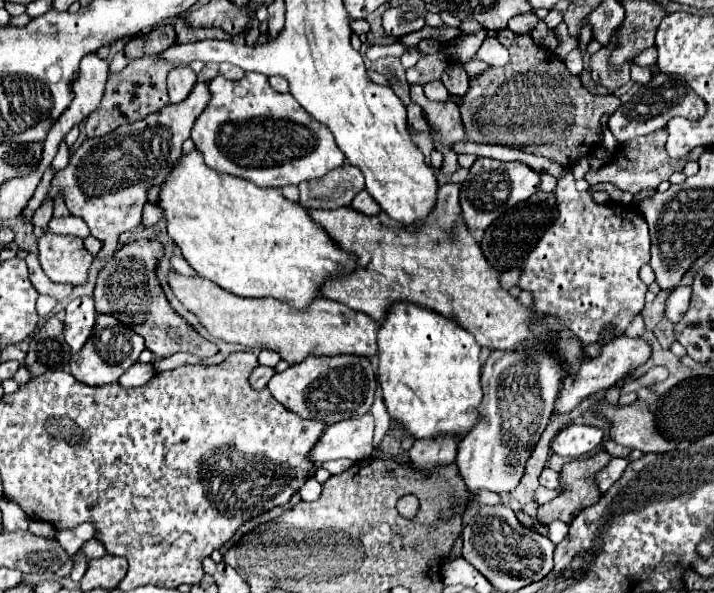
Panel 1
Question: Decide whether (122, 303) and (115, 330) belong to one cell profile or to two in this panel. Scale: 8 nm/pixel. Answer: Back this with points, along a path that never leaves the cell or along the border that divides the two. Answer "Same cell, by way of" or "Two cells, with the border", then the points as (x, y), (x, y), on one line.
Two cells, with the border (97, 313), (114, 315), (120, 322), (129, 326), (136, 334), (144, 338), (146, 348)

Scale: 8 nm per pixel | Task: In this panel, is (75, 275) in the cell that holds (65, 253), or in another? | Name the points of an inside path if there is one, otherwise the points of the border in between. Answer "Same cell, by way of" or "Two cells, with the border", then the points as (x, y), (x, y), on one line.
Same cell, by way of (69, 264)

